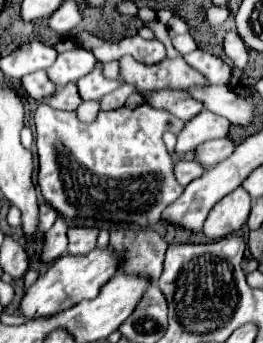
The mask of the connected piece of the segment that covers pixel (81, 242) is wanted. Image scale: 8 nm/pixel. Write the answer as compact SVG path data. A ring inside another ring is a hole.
M72 226L68 230L68 254L88 254L96 246L98 228L88 226Z

